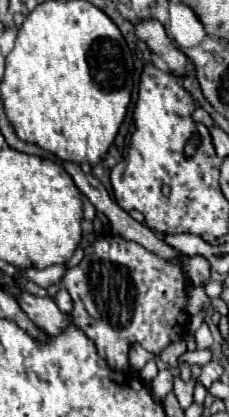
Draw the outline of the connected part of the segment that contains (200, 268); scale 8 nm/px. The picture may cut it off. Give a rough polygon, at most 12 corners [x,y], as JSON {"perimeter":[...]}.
{"perimeter":[[203,256],[187,258],[191,284],[207,284],[209,262]]}

